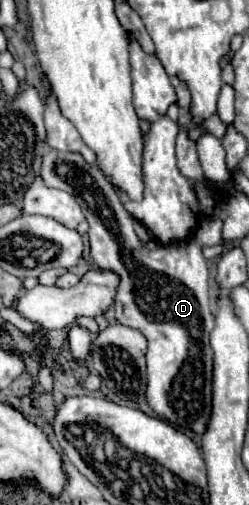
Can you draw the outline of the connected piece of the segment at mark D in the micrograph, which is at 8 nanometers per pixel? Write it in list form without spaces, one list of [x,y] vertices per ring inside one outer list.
[[[48,150],[42,158],[40,176],[46,186],[66,190],[78,200],[90,224],[88,238],[94,264],[102,270],[114,270],[122,278],[114,304],[116,320],[140,330],[148,340],[148,404],[164,420],[202,434],[212,400],[208,334],[214,326],[214,316],[208,298],[208,268],[200,246],[220,244],[222,220],[204,218],[194,234],[194,242],[170,244],[162,246],[162,252],[152,252],[136,236],[134,218],[122,206],[116,190],[80,154]]]

